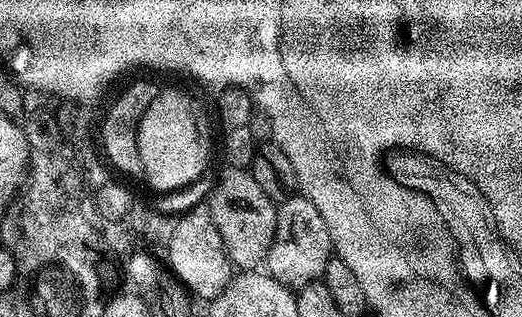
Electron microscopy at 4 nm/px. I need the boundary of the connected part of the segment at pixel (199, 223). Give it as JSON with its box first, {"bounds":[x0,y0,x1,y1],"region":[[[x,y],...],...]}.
{"bounds":[165,209,233,300],"region":[[[206,209],[191,210],[188,214],[178,215],[177,228],[173,231],[173,238],[165,247],[167,262],[176,274],[178,285],[188,295],[196,294],[199,298],[210,300],[221,296],[233,277],[233,265],[226,254],[225,244],[222,243],[220,232]]]}

